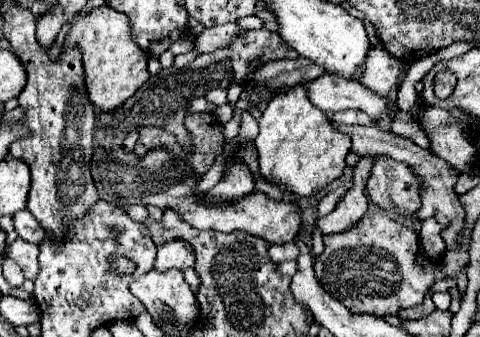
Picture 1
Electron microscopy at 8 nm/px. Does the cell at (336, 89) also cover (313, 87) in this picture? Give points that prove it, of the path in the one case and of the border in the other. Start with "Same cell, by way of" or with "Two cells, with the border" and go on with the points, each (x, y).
Same cell, by way of (325, 87)

